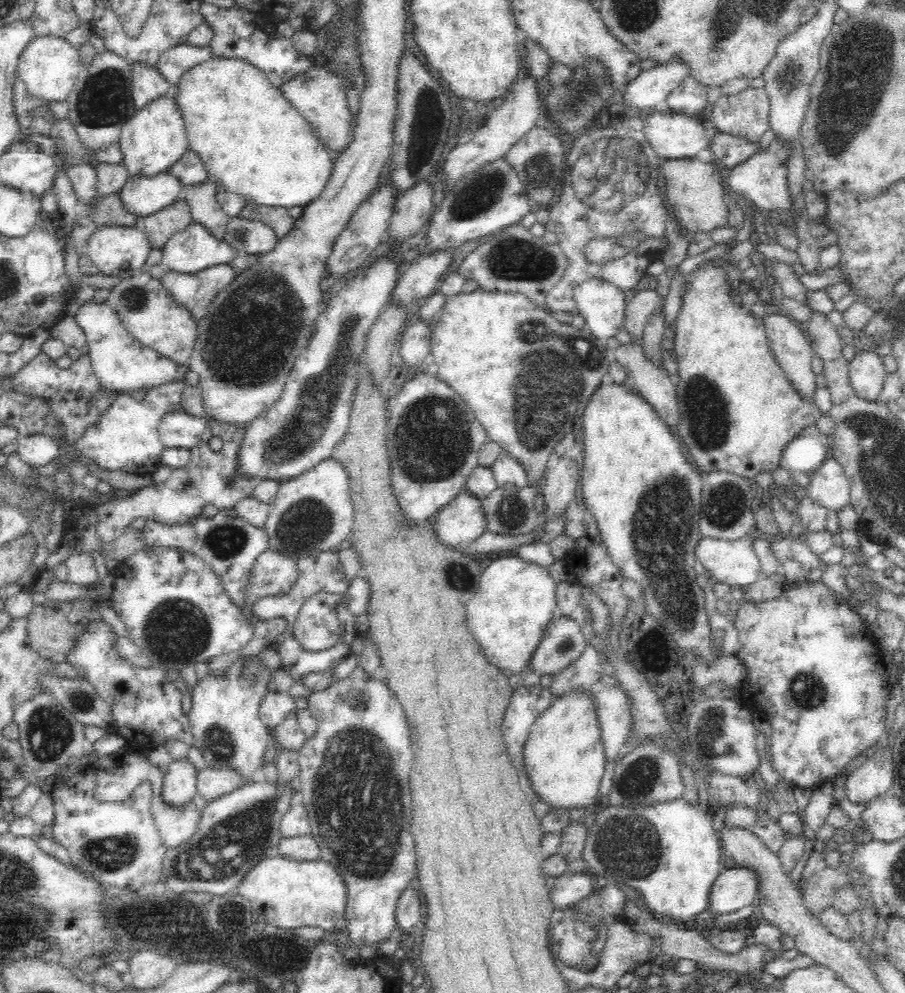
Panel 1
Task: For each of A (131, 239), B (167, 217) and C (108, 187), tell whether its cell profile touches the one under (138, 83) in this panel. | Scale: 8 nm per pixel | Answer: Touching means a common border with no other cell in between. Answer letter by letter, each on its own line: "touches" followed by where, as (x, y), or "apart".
A: apart
B: apart
C: apart

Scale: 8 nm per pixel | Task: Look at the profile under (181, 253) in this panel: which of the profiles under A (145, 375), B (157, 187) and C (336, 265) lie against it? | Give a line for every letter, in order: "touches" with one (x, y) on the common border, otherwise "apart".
A: apart
B: apart
C: apart

